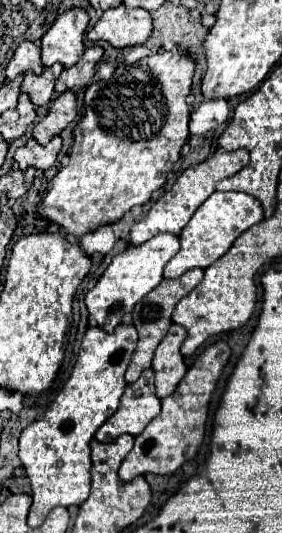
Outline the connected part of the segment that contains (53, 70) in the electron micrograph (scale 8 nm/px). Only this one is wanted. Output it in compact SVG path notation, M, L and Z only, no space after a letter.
M55 63L50 68L45 68L43 74L39 76L35 76L33 72L27 72L21 84L21 92L29 94L35 106L47 106L55 92L55 79L59 77L63 69L61 64Z

